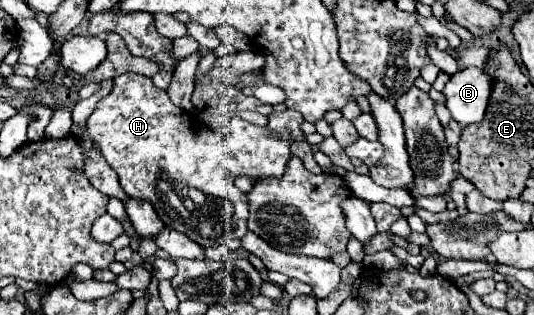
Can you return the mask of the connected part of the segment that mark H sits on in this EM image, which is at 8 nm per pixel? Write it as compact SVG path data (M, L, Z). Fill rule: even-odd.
M125 72L113 80L113 90L97 106L95 114L87 120L89 136L101 146L107 164L119 174L121 188L137 200L147 200L157 210L159 218L169 228L177 228L201 246L221 246L229 240L239 240L247 232L249 200L235 186L237 176L249 176L253 180L281 178L291 158L291 144L305 142L307 134L301 130L303 114L287 108L285 112L271 112L265 126L251 124L243 118L233 118L225 128L209 128L195 120L189 112L177 108L165 90L157 88L151 78L135 72ZM201 220L213 224L209 234L199 228Z

